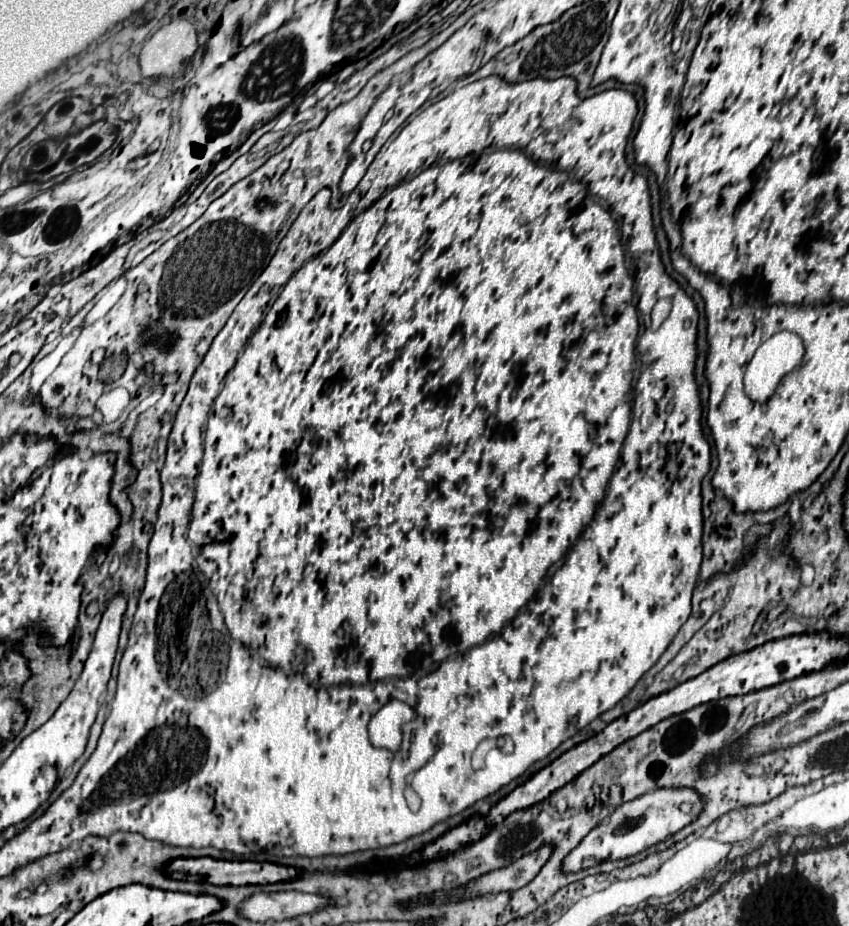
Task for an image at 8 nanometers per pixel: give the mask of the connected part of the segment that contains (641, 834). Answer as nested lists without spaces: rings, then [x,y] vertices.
[[[667,787],[667,789],[653,789],[633,801],[621,803],[605,821],[595,825],[583,841],[567,853],[563,859],[563,873],[577,873],[581,869],[595,867],[603,861],[617,861],[617,859],[627,859],[635,857],[641,851],[647,851],[649,847],[663,843],[665,839],[673,837],[677,831],[693,823],[701,811],[703,811],[703,797],[691,789],[691,787]]]

